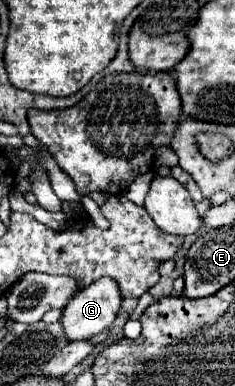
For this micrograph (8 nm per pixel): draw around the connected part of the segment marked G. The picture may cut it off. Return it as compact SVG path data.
M99 278L97 282L93 282L91 286L79 290L63 308L63 314L59 318L63 332L67 336L69 342L75 340L89 340L95 334L107 330L111 326L111 322L115 320L117 312L121 306L121 294L119 294L119 286L117 282L113 282L113 278Z

